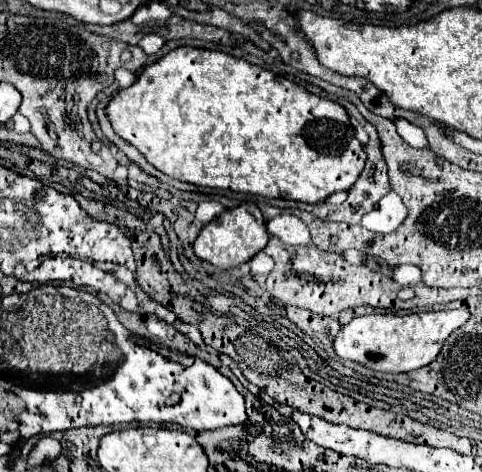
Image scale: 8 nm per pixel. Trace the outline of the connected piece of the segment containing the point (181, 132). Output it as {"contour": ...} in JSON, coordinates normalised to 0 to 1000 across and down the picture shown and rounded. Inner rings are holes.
{"contour":[[[367,102],[359,110],[351,110],[346,119],[338,119],[334,127],[326,127],[322,136],[305,136],[280,178],[272,178],[268,186],[247,191],[230,216],[218,229],[222,250],[234,267],[234,275],[259,292],[268,305],[276,305],[309,347],[317,347],[326,360],[334,360],[338,369],[405,390],[405,394],[425,394],[425,398],[471,398],[483,407],[517,407],[517,411],[537,411],[550,419],[591,419],[591,424],[624,424],[624,428],[641,428],[641,432],[658,432],[662,424],[687,415],[691,407],[703,403],[724,403],[737,381],[745,377],[753,352],[757,352],[757,322],[749,301],[737,292],[737,280],[728,271],[724,246],[716,237],[716,229],[691,212],[674,212],[662,208],[645,195],[637,195],[633,186],[616,182],[612,174],[600,174],[587,161],[571,161],[566,153],[537,144],[529,136],[517,136],[508,127],[492,127],[475,114],[450,110],[450,106],[417,106],[417,102]]]}

